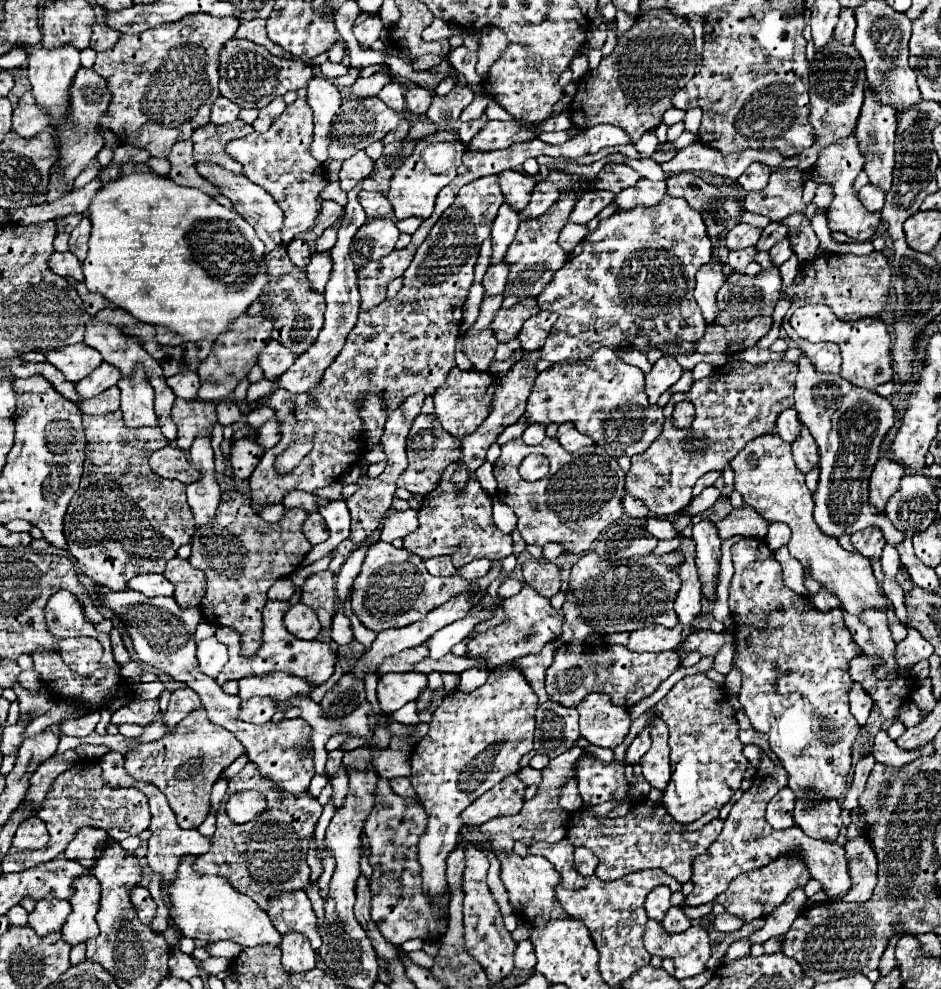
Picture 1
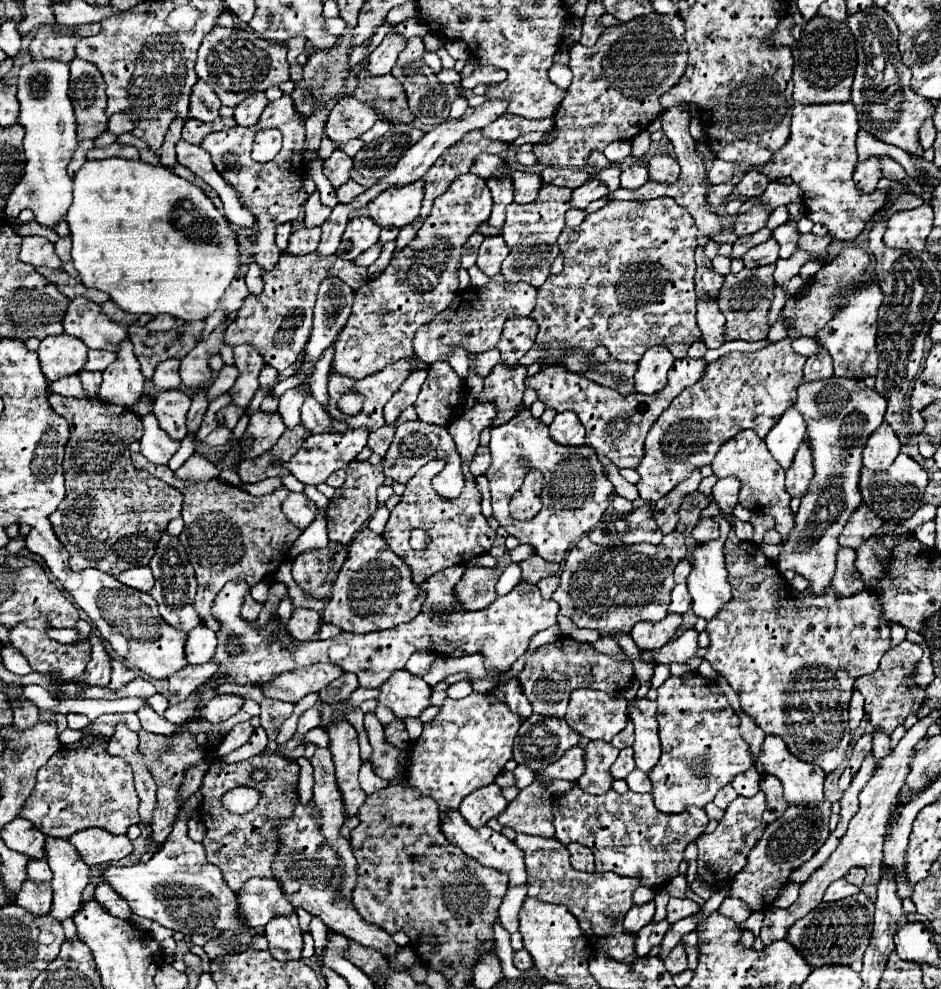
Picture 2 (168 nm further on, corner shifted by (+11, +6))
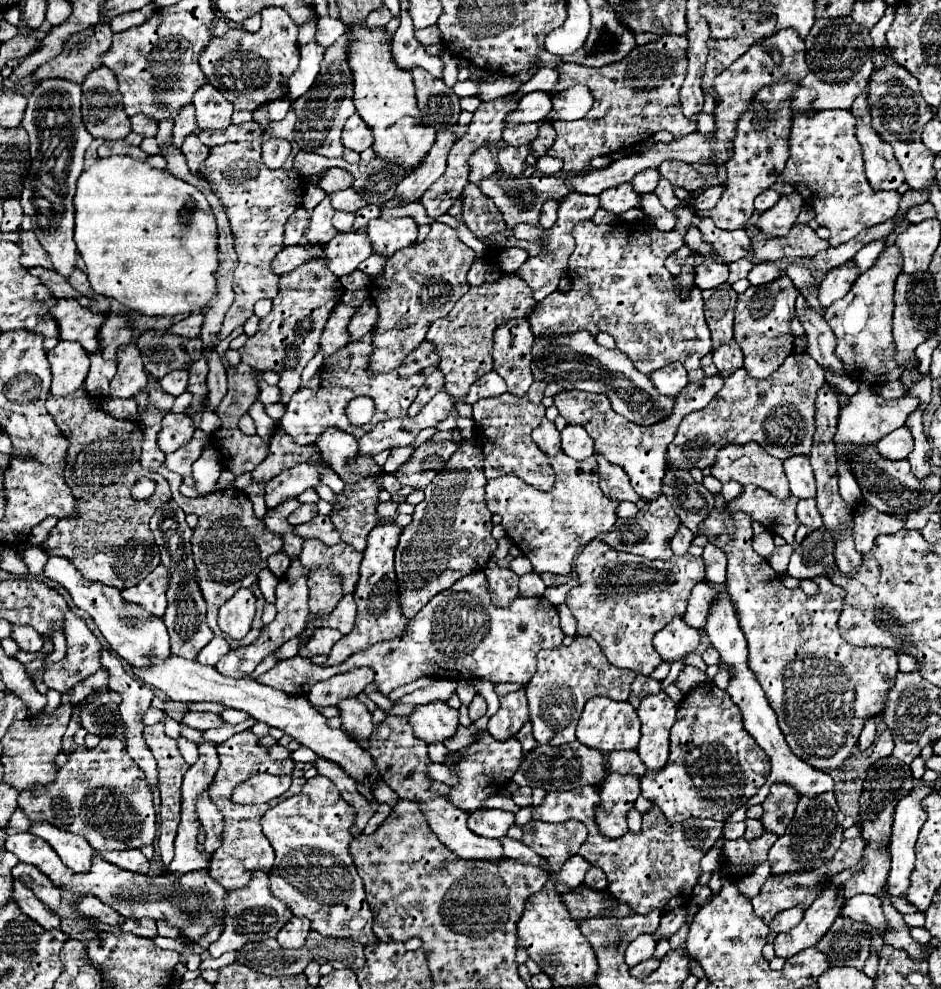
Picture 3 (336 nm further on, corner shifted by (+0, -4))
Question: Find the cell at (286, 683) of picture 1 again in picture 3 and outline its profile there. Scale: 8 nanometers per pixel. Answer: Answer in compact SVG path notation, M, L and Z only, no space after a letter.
M368 667L352 669L348 673L340 673L340 675L334 675L334 677L326 679L326 681L316 683L310 689L308 699L314 707L336 705L340 699L356 697L372 681L374 681L374 669L368 669Z

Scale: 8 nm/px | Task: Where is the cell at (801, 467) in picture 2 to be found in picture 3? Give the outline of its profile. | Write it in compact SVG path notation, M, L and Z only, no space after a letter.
M812 499L812 501L800 501L798 507L796 507L796 515L798 515L798 521L802 525L806 525L808 533L812 533L816 529L822 529L822 525L824 525L822 517L820 517L820 513L816 509L816 499Z

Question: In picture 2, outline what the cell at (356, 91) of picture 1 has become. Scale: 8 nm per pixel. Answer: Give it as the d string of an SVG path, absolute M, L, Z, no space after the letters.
M391 31L385 41L371 53L371 63L369 63L369 75L385 75L385 73L391 73L395 61L397 61L397 55L403 51L407 39L403 39L397 31Z

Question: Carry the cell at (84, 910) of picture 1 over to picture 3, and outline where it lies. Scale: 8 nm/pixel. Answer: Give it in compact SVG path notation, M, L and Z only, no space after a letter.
M46 821L32 823L30 833L34 833L36 837L42 837L58 853L62 863L66 867L70 867L72 871L84 873L90 869L94 849L84 841L84 837L76 837L76 835L62 831Z

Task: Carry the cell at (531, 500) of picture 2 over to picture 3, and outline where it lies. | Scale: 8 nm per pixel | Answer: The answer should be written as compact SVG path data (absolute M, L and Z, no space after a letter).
M536 381L524 397L512 397L510 393L504 393L500 397L480 399L474 405L474 423L476 423L474 431L476 431L476 441L482 445L486 479L514 473L520 479L524 479L528 485L540 491L552 489L554 485L552 465L530 437L532 429L540 425L546 411L546 407L542 405L544 389L546 389L546 383Z

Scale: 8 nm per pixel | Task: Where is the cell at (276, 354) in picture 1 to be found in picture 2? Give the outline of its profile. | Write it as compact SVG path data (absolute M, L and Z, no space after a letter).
M249 343L233 347L235 351L235 365L239 369L239 377L235 385L231 387L229 395L233 397L233 403L239 407L247 407L253 399L255 391L259 389L259 373L267 365L263 355Z

